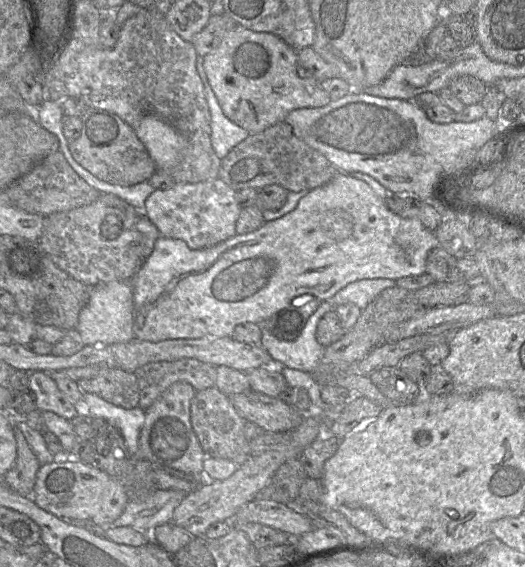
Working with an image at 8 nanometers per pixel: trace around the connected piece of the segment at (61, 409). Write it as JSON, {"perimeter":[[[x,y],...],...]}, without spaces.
{"perimeter":[[[31,372],[28,387],[35,394],[38,410],[53,412],[70,421],[80,413],[80,404],[73,403],[58,389],[50,373]]]}

